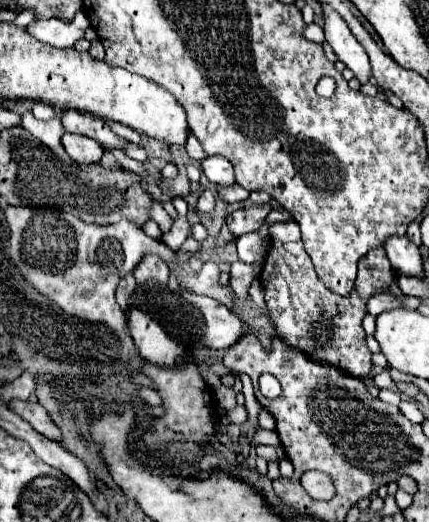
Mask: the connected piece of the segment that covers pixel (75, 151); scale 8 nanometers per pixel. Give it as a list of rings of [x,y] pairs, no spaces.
[[[63,134],[61,138],[69,158],[77,164],[93,164],[93,162],[99,162],[101,156],[103,156],[103,148],[99,142],[87,138],[87,136],[81,136],[81,134]]]

